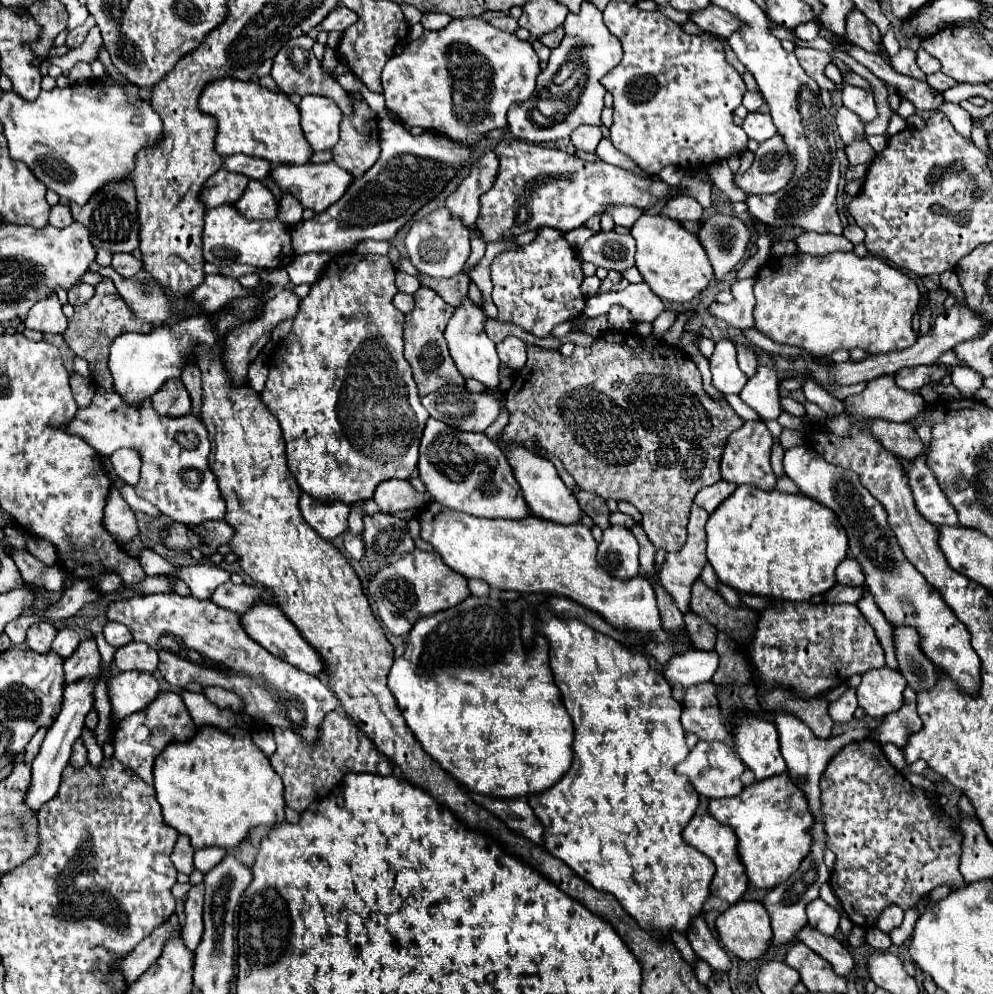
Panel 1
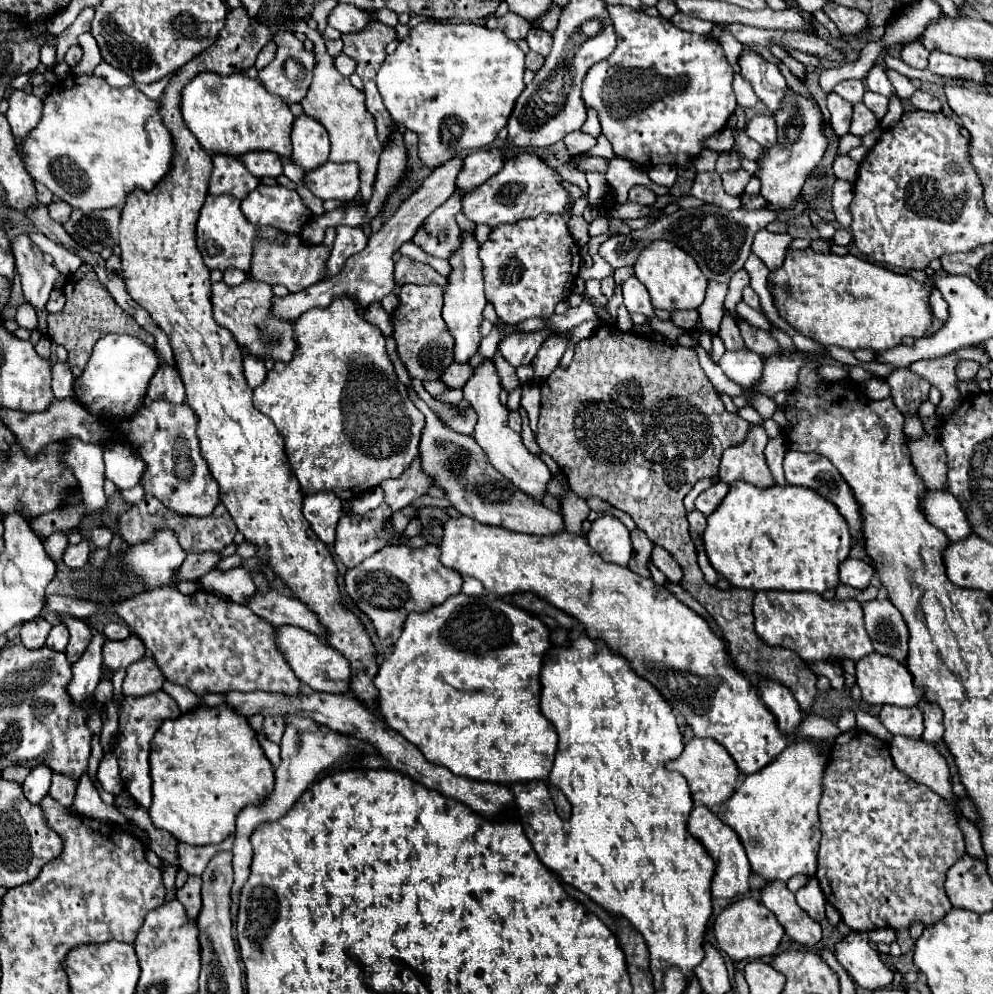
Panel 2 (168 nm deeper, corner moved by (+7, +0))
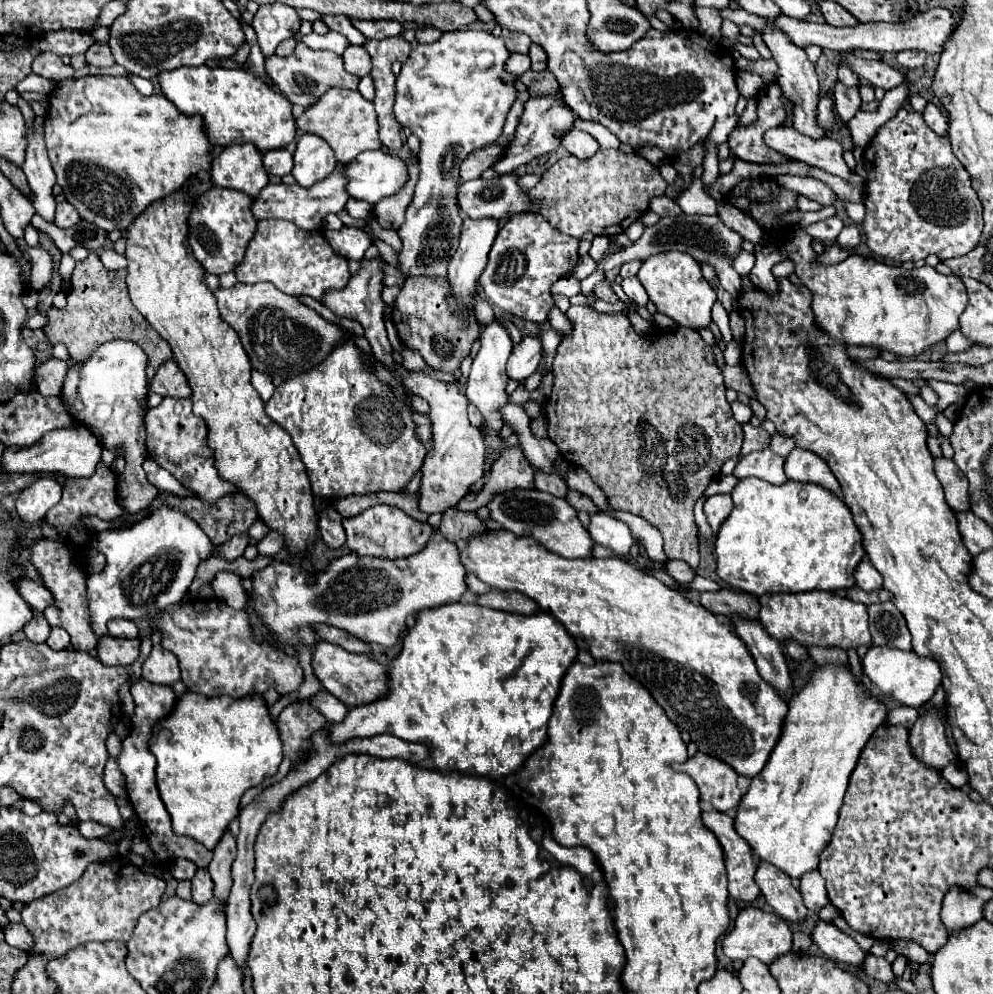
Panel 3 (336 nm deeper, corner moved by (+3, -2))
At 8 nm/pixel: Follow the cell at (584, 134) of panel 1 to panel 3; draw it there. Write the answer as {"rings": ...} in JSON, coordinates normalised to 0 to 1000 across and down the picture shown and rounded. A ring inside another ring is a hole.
{"rings":[[[576,130],[574,134],[568,136],[566,148],[570,148],[582,160],[592,160],[592,158],[596,158],[604,150],[602,142],[596,136],[592,136],[588,132],[582,132],[582,130]]]}

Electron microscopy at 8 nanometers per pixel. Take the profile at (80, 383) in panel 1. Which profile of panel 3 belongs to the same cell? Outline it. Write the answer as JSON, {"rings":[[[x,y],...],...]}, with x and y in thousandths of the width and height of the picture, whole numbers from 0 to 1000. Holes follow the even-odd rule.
{"rings":[[[48,361],[44,363],[40,369],[38,369],[38,375],[36,375],[36,381],[34,381],[34,387],[36,387],[36,393],[42,395],[42,397],[60,397],[62,395],[62,383],[66,381],[66,375],[68,375],[68,365],[66,363],[60,363],[60,361]]]}

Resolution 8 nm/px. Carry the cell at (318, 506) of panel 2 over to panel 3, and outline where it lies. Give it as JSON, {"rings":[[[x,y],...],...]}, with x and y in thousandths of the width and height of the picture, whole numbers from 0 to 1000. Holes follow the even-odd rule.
{"rings":[[[328,510],[322,514],[320,532],[322,532],[322,538],[330,550],[340,552],[348,546],[348,538],[344,532],[344,518],[336,510]]]}

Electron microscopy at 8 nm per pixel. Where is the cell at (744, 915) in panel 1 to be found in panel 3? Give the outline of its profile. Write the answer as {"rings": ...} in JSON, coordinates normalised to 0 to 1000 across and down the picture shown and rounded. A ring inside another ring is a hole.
{"rings":[[[761,912],[747,914],[739,927],[737,937],[731,939],[727,945],[727,957],[737,967],[741,967],[741,965],[751,967],[753,963],[761,963],[775,971],[783,961],[790,961],[796,955],[798,955],[798,937],[796,937],[794,929],[783,921],[769,919],[767,914],[761,914]]]}

